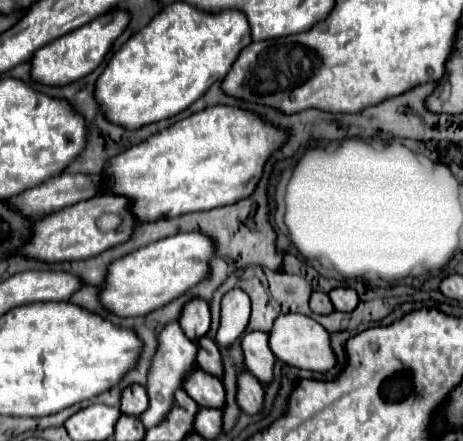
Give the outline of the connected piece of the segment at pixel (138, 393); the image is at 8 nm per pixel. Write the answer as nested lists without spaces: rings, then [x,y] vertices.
[[[135,384],[133,388],[127,388],[123,392],[123,396],[121,396],[121,412],[123,414],[139,418],[147,408],[149,408],[149,396],[143,386]]]

